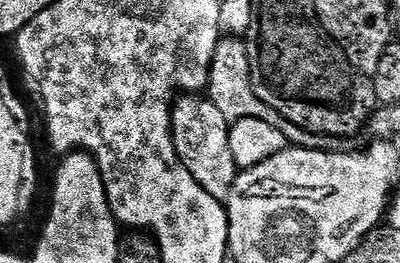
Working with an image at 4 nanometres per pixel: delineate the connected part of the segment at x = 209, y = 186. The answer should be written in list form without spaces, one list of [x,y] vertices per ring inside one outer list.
[[[182,93],[174,101],[171,128],[175,152],[183,168],[187,168],[191,176],[195,176],[199,188],[203,188],[203,192],[207,192],[207,196],[211,196],[217,204],[228,203],[231,188],[239,173],[235,156],[231,156],[230,125],[231,123],[223,116],[223,112],[215,108],[215,104],[208,96],[202,96],[200,93]]]

